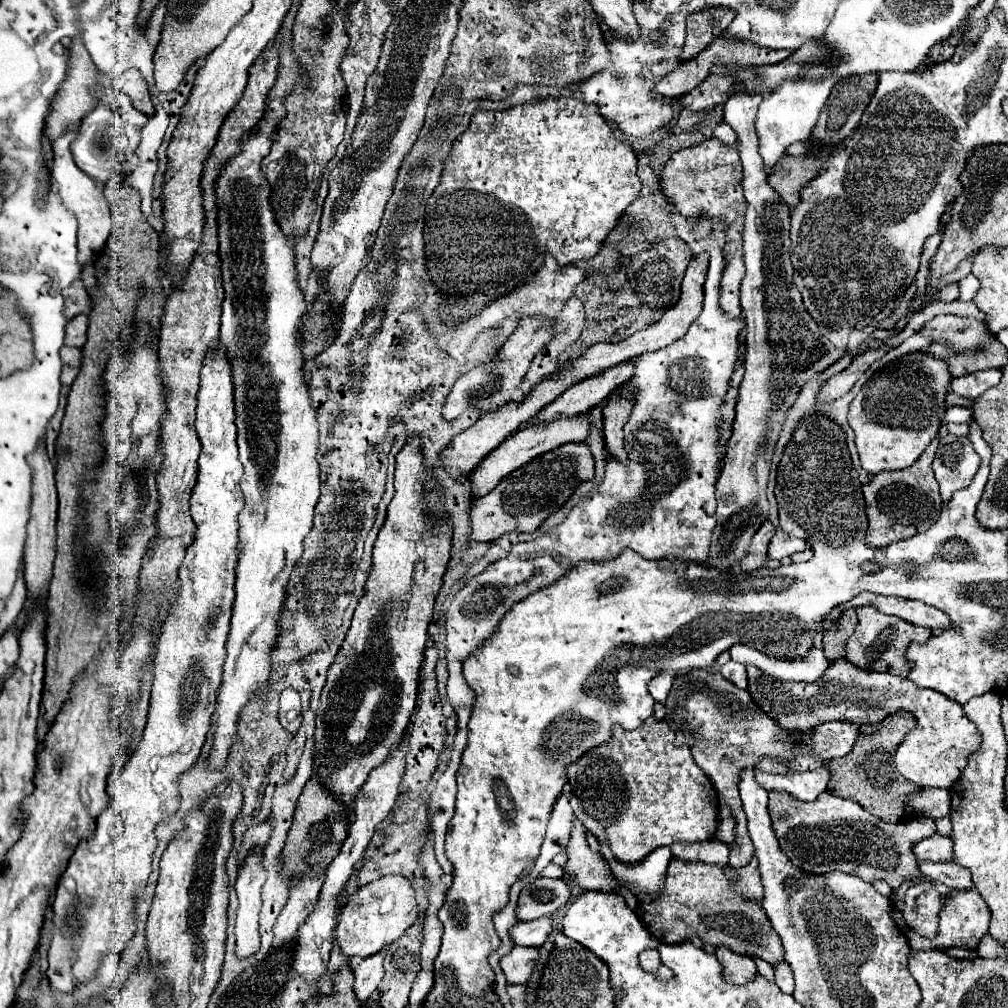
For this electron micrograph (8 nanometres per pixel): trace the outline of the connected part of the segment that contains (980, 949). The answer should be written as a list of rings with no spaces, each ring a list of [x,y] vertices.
[[[989,934],[985,938],[981,938],[981,942],[977,944],[975,948],[977,956],[981,958],[995,958],[995,956],[1005,956],[1007,954],[1007,948],[1001,946],[997,940],[993,940]]]

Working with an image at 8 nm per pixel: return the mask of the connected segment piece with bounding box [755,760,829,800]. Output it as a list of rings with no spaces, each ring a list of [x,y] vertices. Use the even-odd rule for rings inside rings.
[[[829,760],[821,764],[821,768],[811,772],[793,772],[793,774],[755,774],[757,784],[765,790],[789,792],[799,800],[815,800],[821,792],[827,790],[829,784]]]

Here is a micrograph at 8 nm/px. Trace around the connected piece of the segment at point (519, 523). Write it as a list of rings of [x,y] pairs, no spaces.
[[[569,442],[565,446],[559,446],[557,450],[551,450],[549,454],[537,456],[525,466],[521,466],[517,472],[513,470],[507,474],[487,496],[475,498],[471,506],[471,538],[481,540],[481,542],[495,542],[507,532],[535,532],[551,514],[555,514],[567,500],[569,496],[583,484],[591,482],[595,476],[595,462],[589,446],[585,442]]]

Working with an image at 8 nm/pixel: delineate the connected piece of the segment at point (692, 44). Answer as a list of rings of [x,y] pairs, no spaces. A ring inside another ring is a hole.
[[[713,8],[713,10],[691,14],[687,18],[687,40],[685,40],[681,58],[691,60],[701,50],[711,46],[731,24],[731,20],[733,20],[733,12],[725,8],[717,8],[717,10]]]

